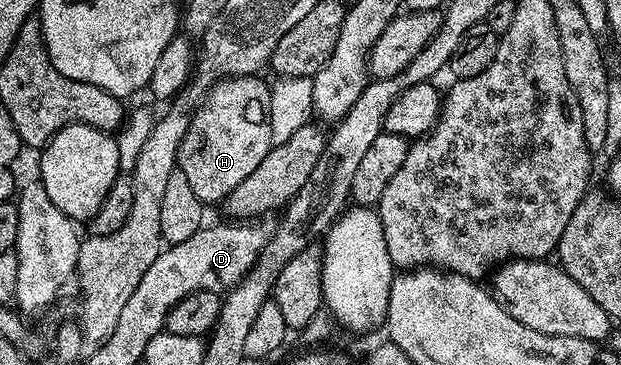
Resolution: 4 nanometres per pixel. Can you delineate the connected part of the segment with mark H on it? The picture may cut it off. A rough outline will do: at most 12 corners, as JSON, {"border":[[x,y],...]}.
{"border":[[260,75],[216,82],[176,156],[223,202],[272,150]]}

